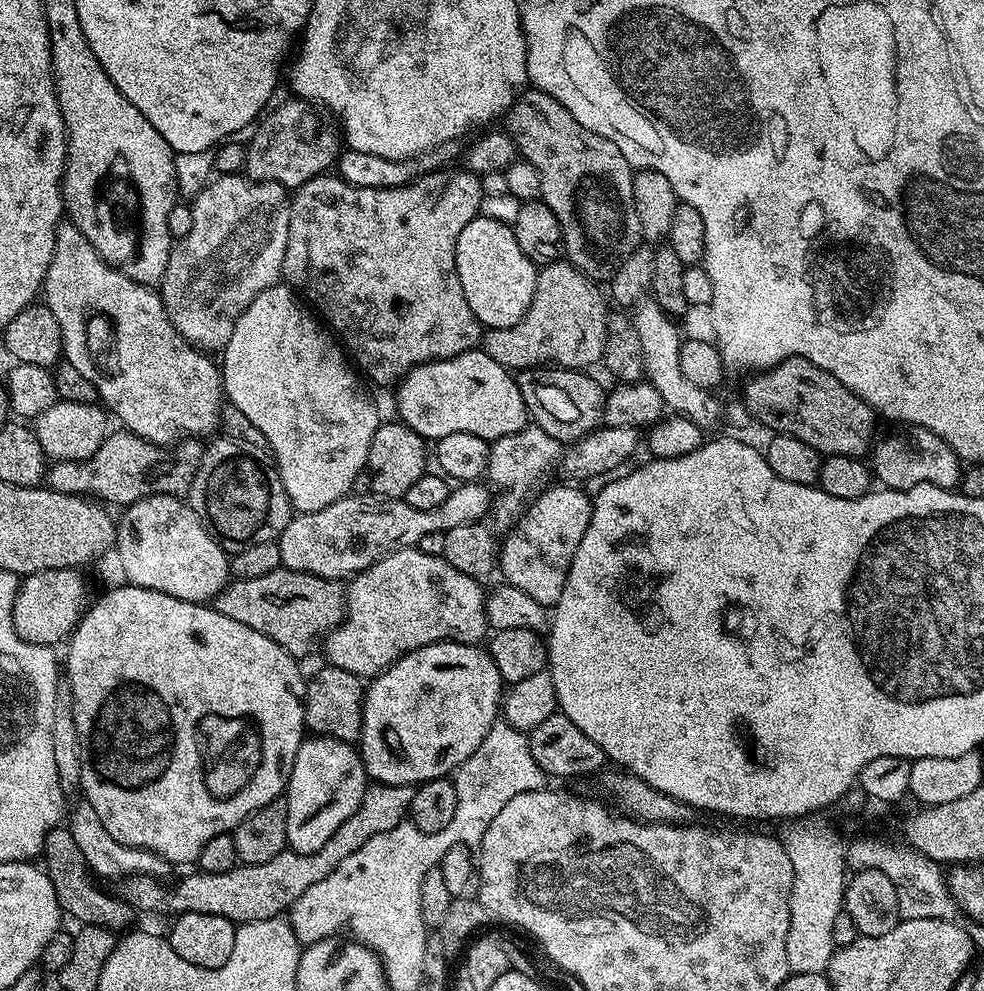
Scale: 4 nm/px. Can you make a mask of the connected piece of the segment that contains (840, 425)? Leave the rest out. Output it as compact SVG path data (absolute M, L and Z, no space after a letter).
M791 356L789 360L782 361L770 369L757 371L748 380L744 388L742 403L747 415L752 416L764 428L769 428L769 433L782 436L793 436L802 438L814 450L818 450L824 456L854 456L864 458L869 455L874 441L877 439L876 420L878 413L876 409L869 406L858 394L854 394L838 378L834 378L826 370L818 365L811 364L801 356Z

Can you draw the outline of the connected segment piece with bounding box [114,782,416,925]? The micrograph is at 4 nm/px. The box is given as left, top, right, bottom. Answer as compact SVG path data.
M369 783L364 790L364 797L354 814L334 830L334 834L318 850L313 852L294 852L285 850L274 854L270 862L237 866L226 874L210 874L193 870L184 876L173 888L164 892L163 879L155 876L126 876L115 885L115 895L120 896L137 913L160 912L165 908L171 914L197 912L198 914L218 914L237 925L246 924L250 920L265 920L271 916L287 913L292 904L314 882L322 882L326 874L330 874L358 846L370 842L374 834L386 834L386 830L394 830L394 826L405 823L409 815L416 788L411 784L377 784Z

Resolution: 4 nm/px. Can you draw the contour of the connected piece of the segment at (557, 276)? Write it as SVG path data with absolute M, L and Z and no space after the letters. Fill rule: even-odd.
M561 258L552 264L543 265L536 273L536 289L534 298L522 314L518 322L509 328L490 328L483 333L482 350L494 358L503 368L509 370L523 370L525 368L539 368L549 362L571 368L573 370L591 369L591 364L599 365L604 359L604 347L608 341L609 305L604 305L604 296L596 288L589 277L576 267Z

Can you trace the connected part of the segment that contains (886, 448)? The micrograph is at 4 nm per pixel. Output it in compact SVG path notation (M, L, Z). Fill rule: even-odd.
M909 427L904 432L877 439L870 452L870 468L875 479L880 480L885 489L903 490L919 484L929 484L935 488L955 489L962 475L962 461L955 450L938 434L925 428Z

